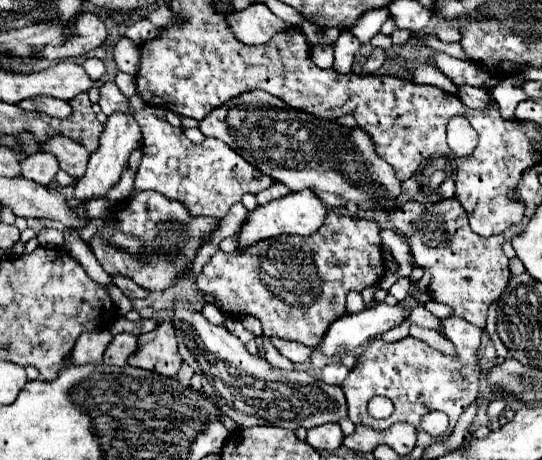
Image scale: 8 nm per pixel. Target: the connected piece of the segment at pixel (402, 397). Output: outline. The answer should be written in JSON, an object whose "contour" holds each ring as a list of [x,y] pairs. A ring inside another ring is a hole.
{"contour":[[[456,317],[456,355],[442,355],[428,347],[424,341],[418,341],[414,337],[406,337],[396,343],[386,343],[382,339],[372,341],[370,347],[358,357],[356,367],[350,371],[350,375],[344,379],[342,389],[348,401],[348,417],[356,425],[368,425],[374,429],[390,427],[392,423],[404,421],[418,427],[420,417],[428,411],[444,411],[450,417],[450,427],[444,433],[442,439],[446,439],[458,421],[458,417],[464,413],[464,409],[476,401],[478,397],[478,347],[480,347],[480,335],[482,329],[462,321]],[[374,395],[384,395],[392,399],[394,413],[390,419],[372,419],[366,411],[366,403]]]}

